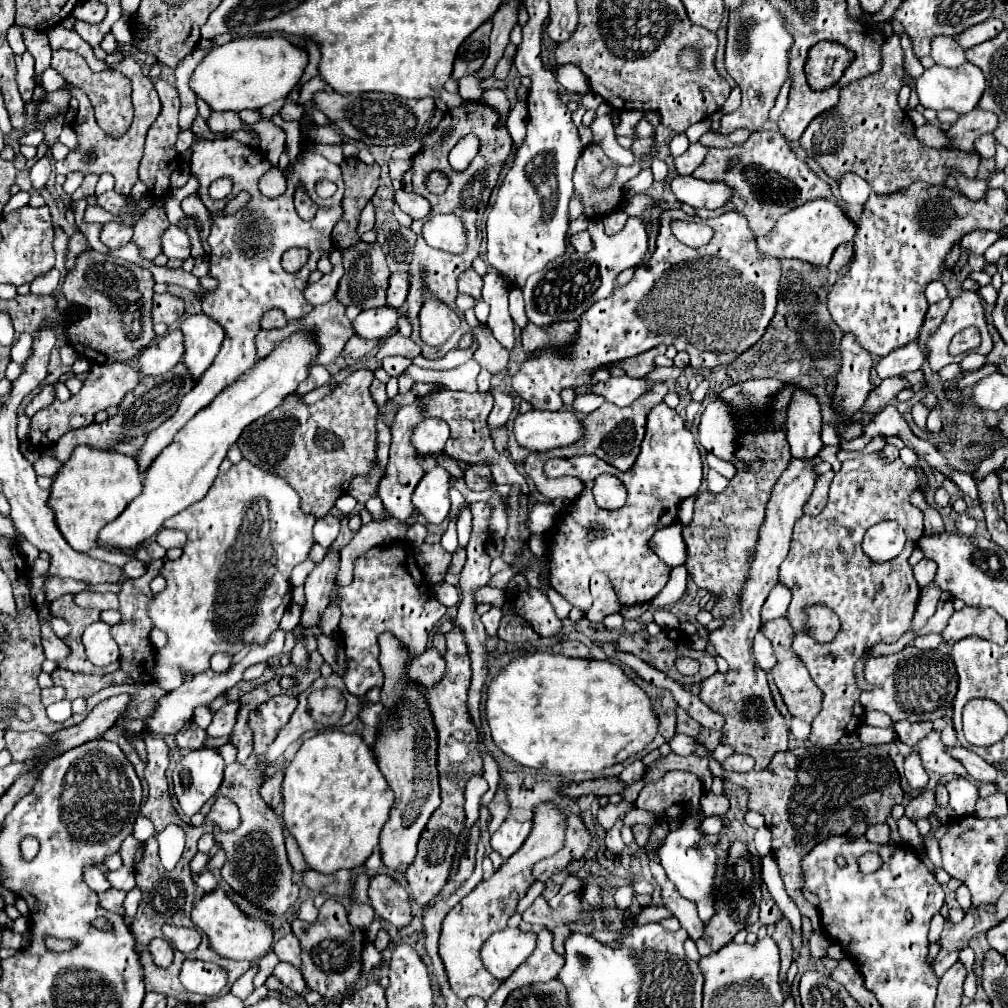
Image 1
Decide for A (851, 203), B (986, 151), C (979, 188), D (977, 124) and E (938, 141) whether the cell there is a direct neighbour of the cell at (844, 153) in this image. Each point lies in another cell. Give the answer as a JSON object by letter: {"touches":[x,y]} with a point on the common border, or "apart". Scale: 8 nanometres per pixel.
{"A":{"touches":[861,176]},"B":{"touches":[977,152]},"C":{"touches":[964,176]},"D":{"touches":[962,150]},"E":{"touches":[925,144]}}

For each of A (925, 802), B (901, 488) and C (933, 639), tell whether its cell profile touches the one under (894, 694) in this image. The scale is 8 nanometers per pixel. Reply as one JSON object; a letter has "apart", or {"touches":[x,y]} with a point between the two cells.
{"A":"apart","B":{"touches":[860,702]},"C":{"touches":[923,650]}}

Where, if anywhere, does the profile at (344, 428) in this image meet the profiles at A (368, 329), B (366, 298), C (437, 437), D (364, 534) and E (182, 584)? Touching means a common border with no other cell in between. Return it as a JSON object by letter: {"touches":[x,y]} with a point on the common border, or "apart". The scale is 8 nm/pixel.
{"A":"apart","B":"apart","C":"apart","D":"apart","E":{"touches":[287,482]}}

